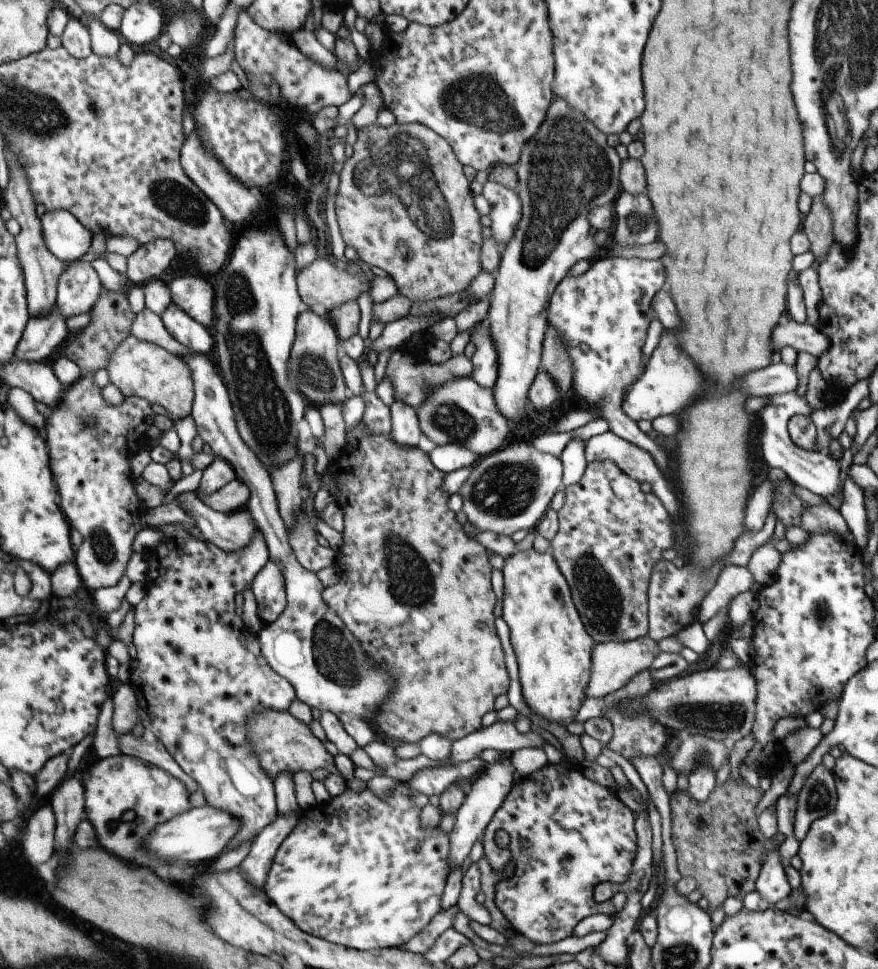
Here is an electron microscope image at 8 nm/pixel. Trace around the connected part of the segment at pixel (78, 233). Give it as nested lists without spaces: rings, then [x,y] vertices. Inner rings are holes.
[[[67,210],[45,212],[40,217],[39,226],[43,246],[61,262],[78,260],[90,250],[91,232],[81,226]]]

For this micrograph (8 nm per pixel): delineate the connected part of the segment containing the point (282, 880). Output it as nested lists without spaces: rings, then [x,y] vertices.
[[[480,758],[467,762],[423,768],[407,782],[393,786],[387,798],[369,794],[365,787],[359,792],[345,789],[327,802],[315,802],[299,812],[298,822],[277,848],[273,862],[263,884],[269,901],[291,920],[299,930],[359,951],[401,946],[409,938],[423,930],[429,920],[439,912],[439,898],[448,876],[447,844],[445,832],[419,826],[419,810],[411,804],[410,794],[441,794],[453,780],[463,778],[472,781],[485,770],[486,763]]]

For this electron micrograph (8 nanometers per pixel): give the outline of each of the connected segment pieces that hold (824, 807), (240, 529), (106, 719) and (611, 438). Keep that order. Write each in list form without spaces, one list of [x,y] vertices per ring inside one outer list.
[[[815,766],[807,776],[797,795],[797,810],[793,820],[793,836],[801,841],[813,820],[822,818],[833,811],[836,802],[836,789],[829,770]]]
[[[181,492],[175,496],[185,514],[191,514],[193,527],[201,532],[201,539],[223,552],[239,552],[255,535],[256,525],[245,508],[231,514],[214,512],[202,504],[194,492]]]
[[[105,698],[99,709],[90,750],[94,756],[99,759],[109,758],[109,756],[118,756],[121,752],[119,748],[117,748],[117,738],[111,727],[113,702],[110,698]]]
[[[607,431],[604,434],[593,436],[586,441],[584,458],[587,463],[609,460],[609,462],[613,462],[625,476],[629,476],[631,480],[635,480],[637,483],[649,482],[649,484],[651,484],[651,492],[659,496],[659,500],[663,502],[663,506],[667,508],[667,512],[669,512],[673,518],[681,516],[681,514],[679,514],[679,504],[675,502],[675,496],[667,490],[663,476],[659,474],[659,470],[657,470],[653,458],[651,458],[645,450],[641,450],[641,448],[637,448],[637,446],[633,446],[633,444],[621,440],[619,436],[615,436],[615,434],[611,434],[611,432]]]

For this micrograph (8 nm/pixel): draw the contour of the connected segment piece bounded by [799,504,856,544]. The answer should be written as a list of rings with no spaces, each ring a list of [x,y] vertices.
[[[827,504],[807,505],[807,508],[801,514],[801,524],[799,524],[799,527],[808,534],[833,532],[833,534],[839,536],[839,540],[856,544],[853,535],[849,528],[847,528],[838,510],[834,510],[827,506]]]

